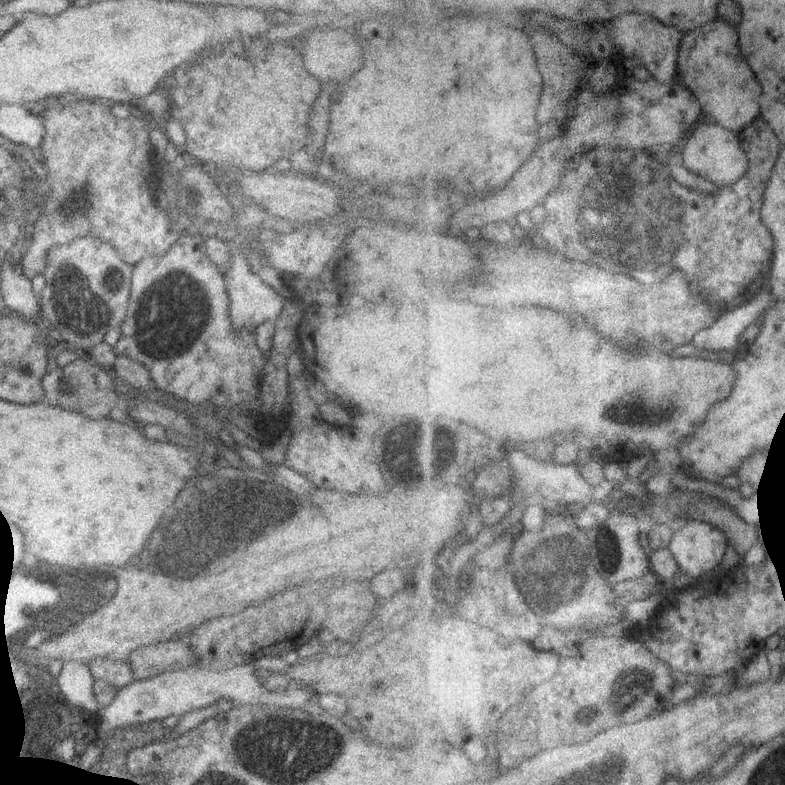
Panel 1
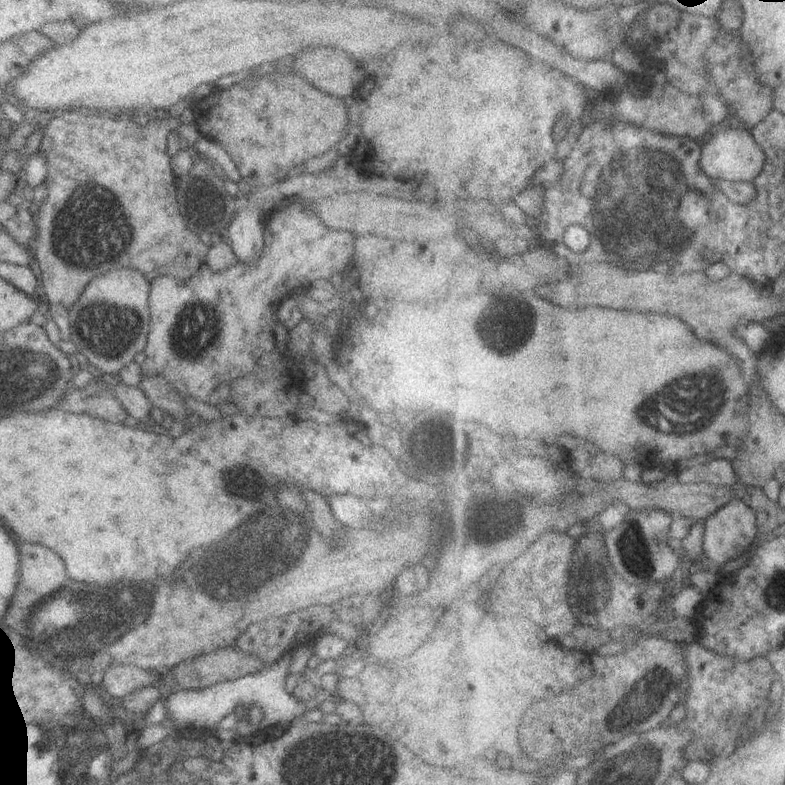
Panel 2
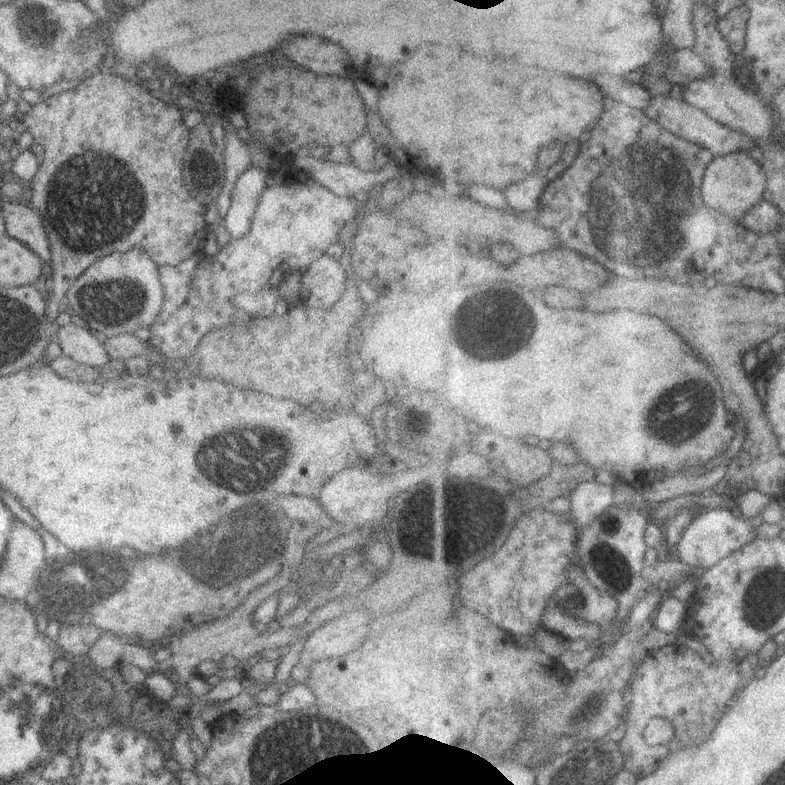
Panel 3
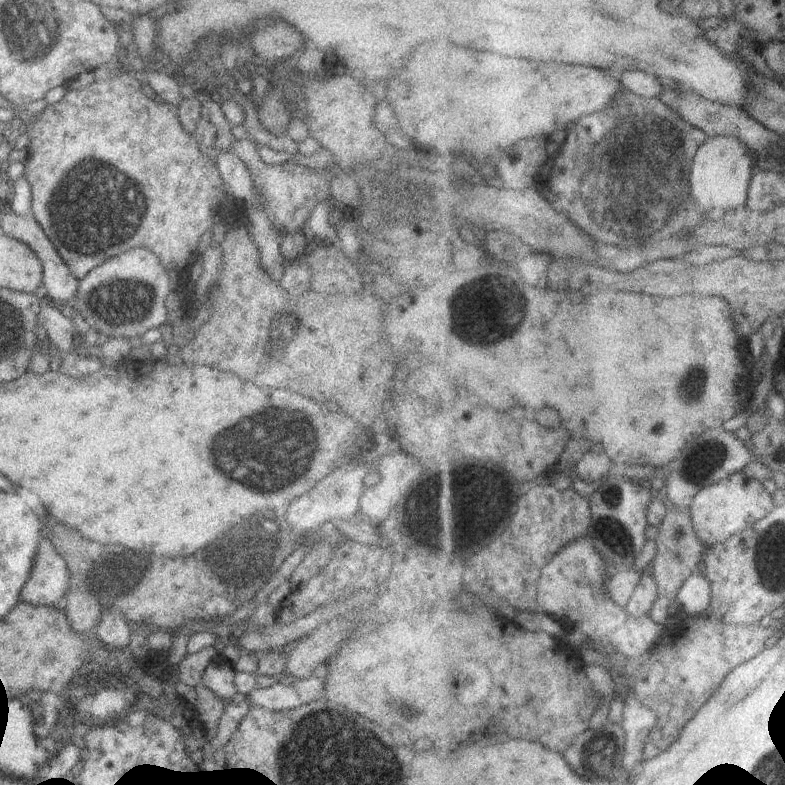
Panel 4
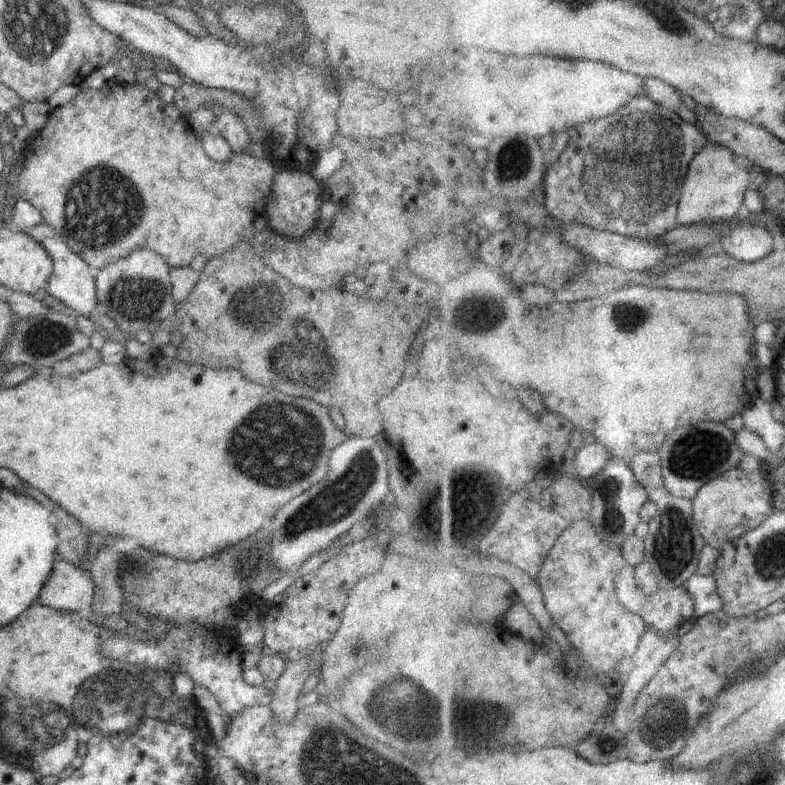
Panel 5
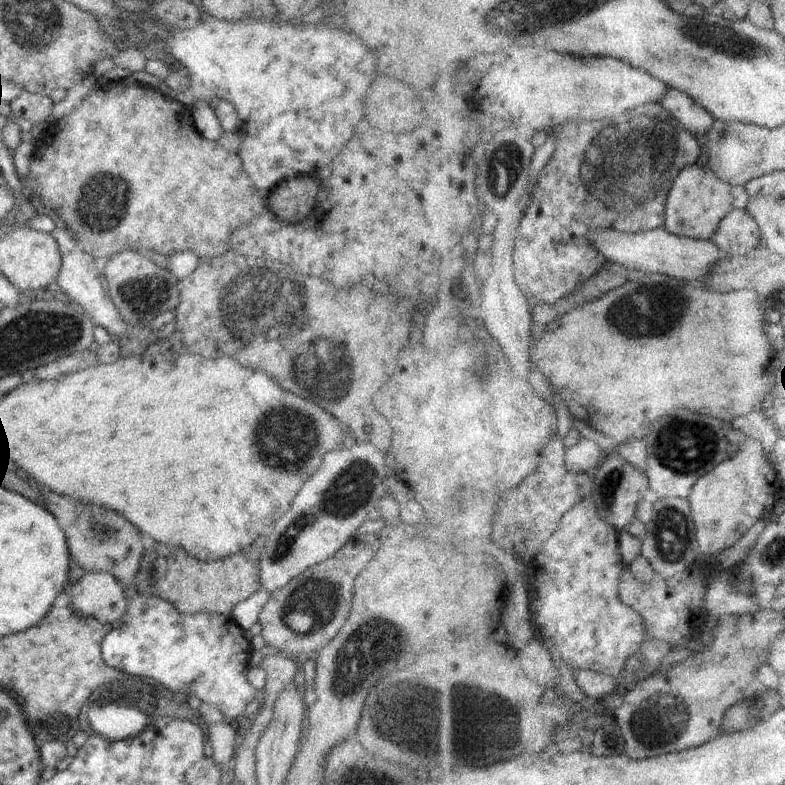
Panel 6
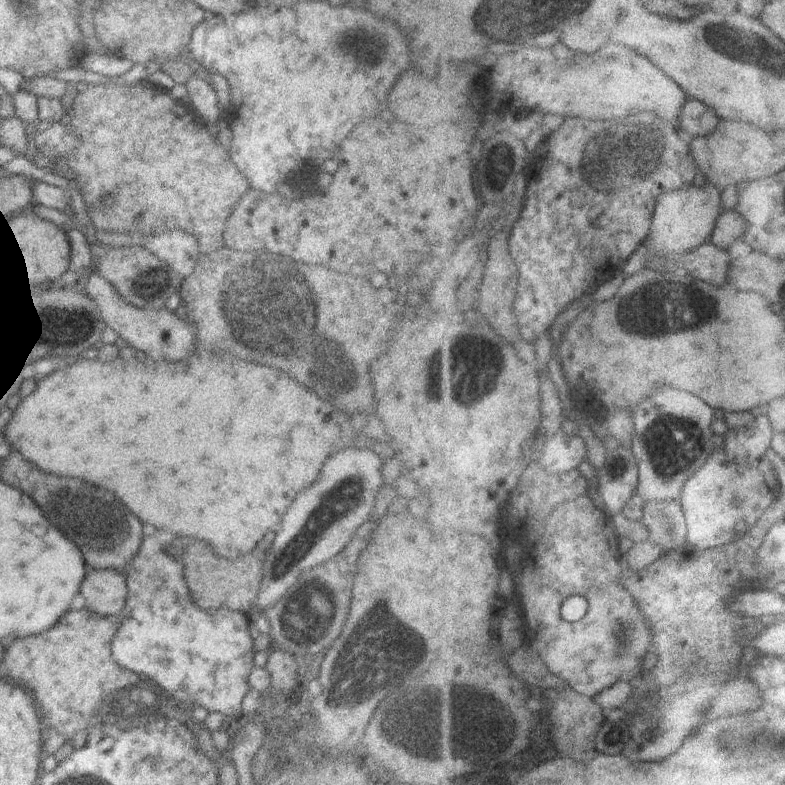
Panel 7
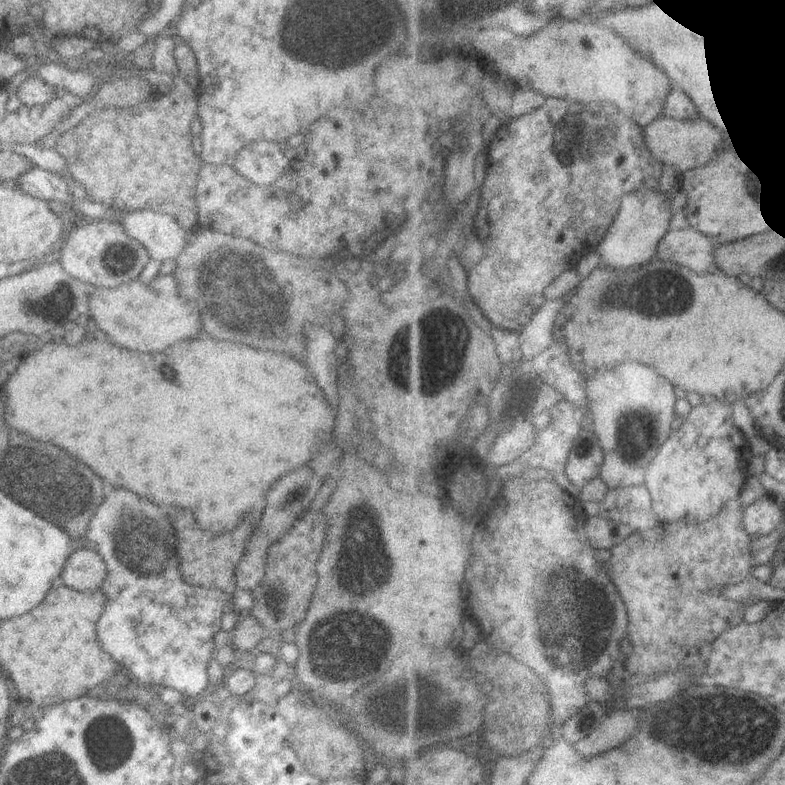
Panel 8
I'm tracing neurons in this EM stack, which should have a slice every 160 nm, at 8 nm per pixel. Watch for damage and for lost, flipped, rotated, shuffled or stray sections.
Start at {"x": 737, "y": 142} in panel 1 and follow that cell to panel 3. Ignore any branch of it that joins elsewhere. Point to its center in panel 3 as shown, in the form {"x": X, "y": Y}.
{"x": 735, "y": 184}

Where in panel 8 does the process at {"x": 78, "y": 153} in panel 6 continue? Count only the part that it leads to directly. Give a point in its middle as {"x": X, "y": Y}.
{"x": 141, "y": 158}

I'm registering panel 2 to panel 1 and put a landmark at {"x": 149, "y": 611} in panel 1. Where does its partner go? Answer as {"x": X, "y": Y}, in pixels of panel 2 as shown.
{"x": 184, "y": 628}

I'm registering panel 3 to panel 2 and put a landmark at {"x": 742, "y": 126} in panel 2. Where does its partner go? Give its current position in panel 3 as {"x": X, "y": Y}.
{"x": 748, "y": 142}

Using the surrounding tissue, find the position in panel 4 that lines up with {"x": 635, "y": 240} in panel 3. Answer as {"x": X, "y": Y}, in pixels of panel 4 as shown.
{"x": 632, "y": 219}

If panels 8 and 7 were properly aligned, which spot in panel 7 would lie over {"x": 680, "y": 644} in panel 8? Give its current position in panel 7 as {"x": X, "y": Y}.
{"x": 713, "y": 659}

